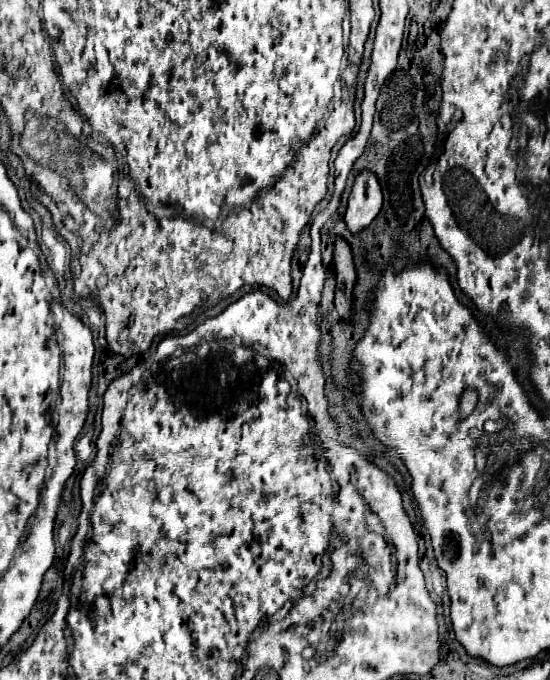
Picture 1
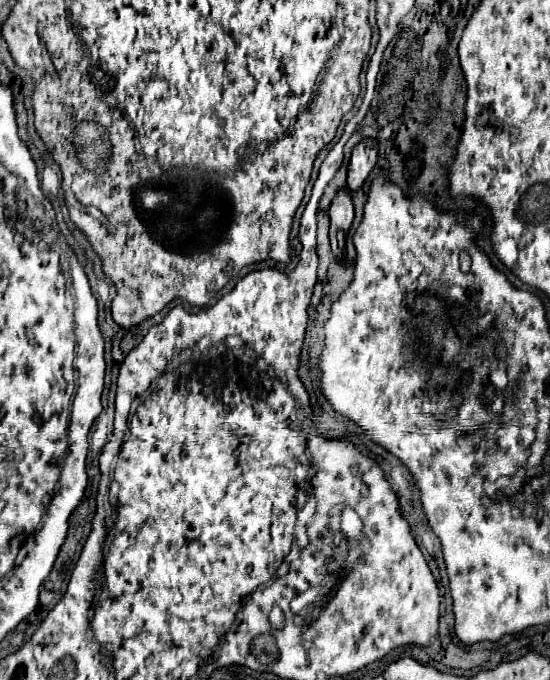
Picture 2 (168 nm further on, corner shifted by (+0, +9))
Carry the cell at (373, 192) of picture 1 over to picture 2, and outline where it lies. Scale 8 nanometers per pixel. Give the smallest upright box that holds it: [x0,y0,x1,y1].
[348,138,378,190]

